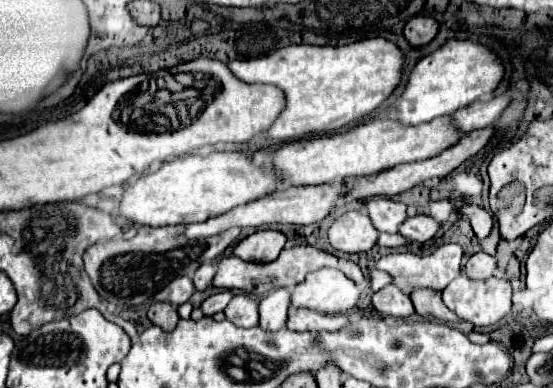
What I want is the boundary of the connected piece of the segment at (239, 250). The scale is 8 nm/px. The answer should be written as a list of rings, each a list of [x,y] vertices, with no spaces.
[[[256,231],[244,237],[234,247],[234,255],[244,261],[268,263],[280,255],[280,251],[284,249],[284,243],[286,243],[286,235],[280,231]]]

